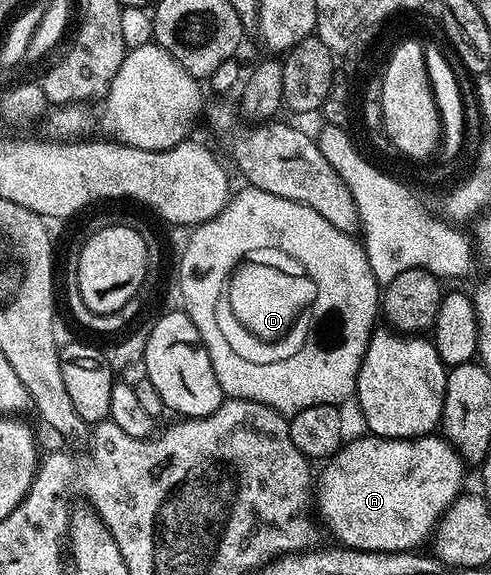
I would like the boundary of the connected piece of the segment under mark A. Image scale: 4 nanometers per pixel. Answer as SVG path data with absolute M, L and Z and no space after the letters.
M364 434L364 435L365 436L359 437L358 440L351 441L350 444L349 444L349 441L342 443L339 451L337 451L335 455L331 457L328 463L326 463L324 467L322 467L322 468L325 468L325 467L326 468L323 469L322 472L320 469L319 483L316 485L316 488L315 488L315 504L316 504L316 507L319 509L320 519L323 521L323 524L324 524L323 519L325 519L326 526L329 527L330 530L333 531L334 534L337 535L339 539L341 539L338 541L340 541L340 543L347 548L357 548L361 552L407 552L410 550L420 549L419 547L420 544L423 543L424 540L428 538L428 536L430 539L430 537L432 537L434 533L436 533L436 530L442 520L442 517L444 516L445 512L448 511L450 507L452 507L453 501L462 495L463 489L461 489L461 483L463 483L465 480L465 470L467 470L467 464L465 460L462 459L462 456L460 455L460 453L458 453L456 449L453 448L453 445L450 444L448 440L442 438L440 435L437 435L437 434L430 434L427 436L415 436L411 440L389 440L386 436L375 436L372 434Z

